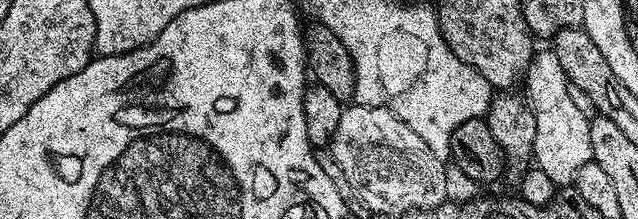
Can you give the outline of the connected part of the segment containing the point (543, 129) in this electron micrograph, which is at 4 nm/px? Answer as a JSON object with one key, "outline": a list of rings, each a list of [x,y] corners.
{"outline":[[[551,49],[541,50],[534,56],[525,75],[525,89],[535,117],[534,162],[538,170],[547,173],[557,187],[570,186],[583,165],[592,162],[588,114],[575,101],[571,84],[563,71],[559,57]]]}

